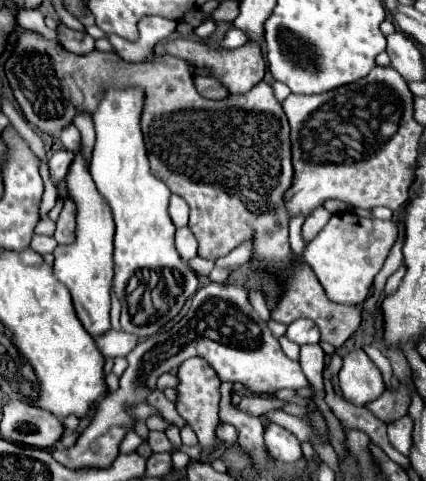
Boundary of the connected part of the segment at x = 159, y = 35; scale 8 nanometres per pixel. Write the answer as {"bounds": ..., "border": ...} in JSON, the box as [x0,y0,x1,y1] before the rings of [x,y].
{"bounds":[87,16,177,62],"border":[[[146,16],[142,18],[138,23],[139,40],[137,42],[127,42],[115,34],[105,34],[101,28],[97,26],[91,26],[87,28],[87,32],[93,36],[93,38],[107,38],[115,52],[127,60],[127,62],[139,62],[143,56],[151,54],[155,44],[163,38],[169,38],[173,32],[175,32],[175,26],[177,22],[173,20],[165,20],[165,18],[159,18],[159,16]]]}

